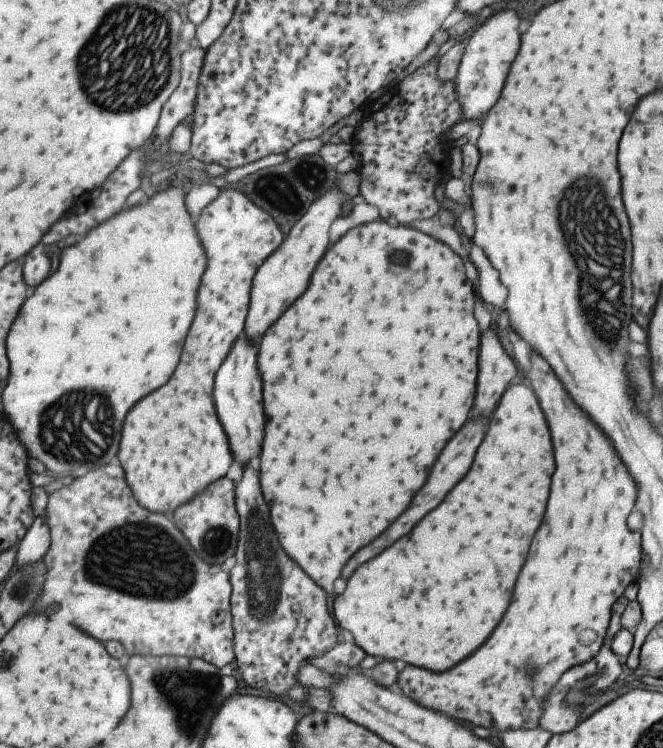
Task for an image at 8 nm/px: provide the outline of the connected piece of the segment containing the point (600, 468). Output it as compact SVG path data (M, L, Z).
M531 354L527 380L533 386L549 426L555 472L549 486L543 524L537 528L537 534L533 534L529 554L513 586L511 602L491 636L457 666L441 674L405 666L395 680L403 694L417 698L423 706L445 712L451 718L455 718L457 710L459 722L469 722L497 732L529 730L538 726L539 716L545 708L545 694L553 688L553 684L568 668L591 660L601 648L609 610L623 594L625 586L637 578L641 560L639 532L629 532L625 528L625 518L635 502L635 484L621 466L617 454L613 454L609 440L589 422L589 418L585 418L585 414L581 414L581 410L577 410L577 406L573 406L573 402L569 402L569 396L557 382L555 374L535 354Z

